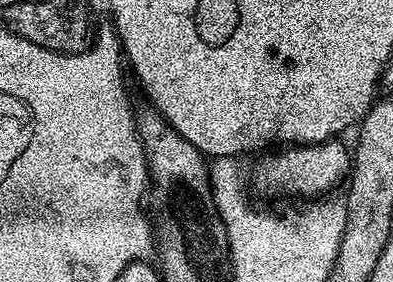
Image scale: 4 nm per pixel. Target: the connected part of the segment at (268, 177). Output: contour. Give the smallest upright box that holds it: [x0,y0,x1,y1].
[251,139,351,198]

